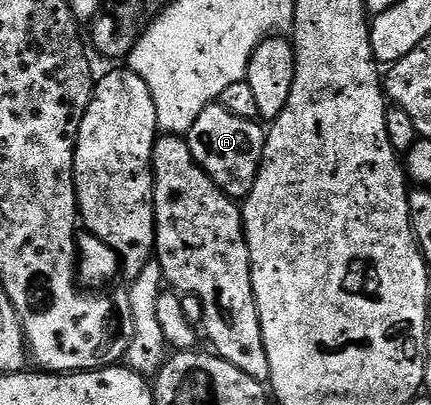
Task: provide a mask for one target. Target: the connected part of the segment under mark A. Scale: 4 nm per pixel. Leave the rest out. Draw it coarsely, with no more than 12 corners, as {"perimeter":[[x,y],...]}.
{"perimeter":[[209,104],[187,133],[234,202],[257,180],[266,129]]}

